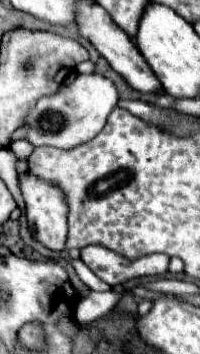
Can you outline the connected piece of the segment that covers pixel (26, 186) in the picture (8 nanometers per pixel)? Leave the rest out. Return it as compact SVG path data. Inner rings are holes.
M29 172L19 176L19 186L33 236L49 250L63 250L67 240L65 192L59 186L53 186L53 182L35 178L35 174Z

